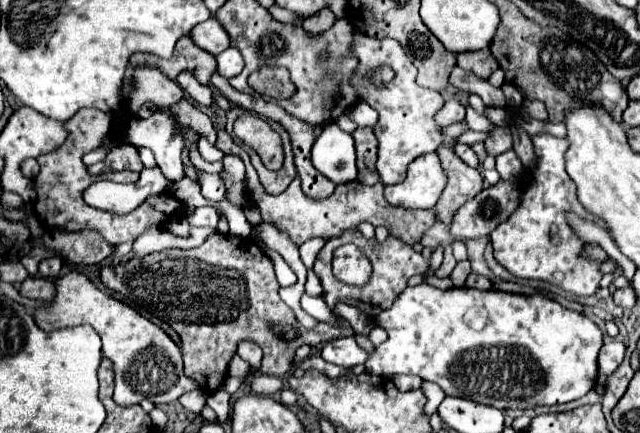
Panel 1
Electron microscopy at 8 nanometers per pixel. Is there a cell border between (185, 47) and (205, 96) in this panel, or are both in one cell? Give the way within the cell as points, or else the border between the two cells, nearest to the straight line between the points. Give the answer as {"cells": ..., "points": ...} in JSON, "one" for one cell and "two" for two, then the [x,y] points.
{"cells":"two","points":[[176,81],[177,76],[183,70],[190,70],[190,73],[193,73],[194,77],[201,84],[208,86]]}

